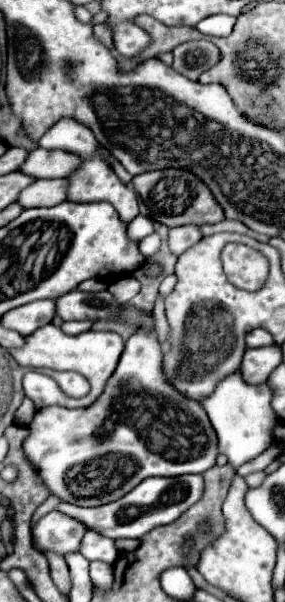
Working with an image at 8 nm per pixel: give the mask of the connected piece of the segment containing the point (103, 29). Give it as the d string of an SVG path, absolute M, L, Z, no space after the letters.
M96 24L96 26L94 26L94 32L96 32L96 36L114 52L114 40L112 40L114 32L112 32L110 24Z

